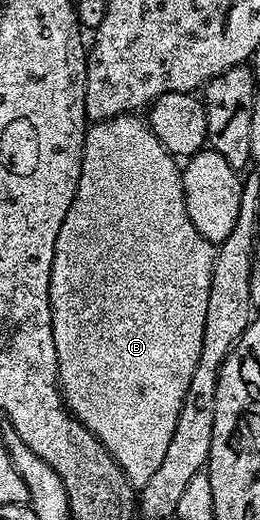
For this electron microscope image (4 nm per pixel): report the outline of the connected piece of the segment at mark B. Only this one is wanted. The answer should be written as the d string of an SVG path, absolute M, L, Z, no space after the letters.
M119 116L105 119L101 124L94 124L86 131L86 148L84 151L84 165L80 172L78 191L72 200L72 208L68 208L68 216L64 216L64 224L60 236L56 236L56 252L52 260L52 272L50 273L50 307L52 308L52 336L56 340L56 356L58 357L58 385L62 392L62 401L65 402L67 410L74 415L78 421L83 422L87 428L104 444L104 448L114 457L116 464L126 474L130 485L140 488L149 480L154 472L160 468L160 462L164 460L164 454L168 452L168 444L172 441L172 432L176 432L176 420L180 416L180 404L184 404L184 392L188 392L188 384L192 380L192 372L196 372L196 360L198 359L198 348L204 340L204 320L206 319L206 294L212 288L212 268L214 267L214 255L216 246L213 241L196 232L196 224L188 216L188 208L182 203L184 188L182 187L182 171L174 170L175 159L167 155L164 144L160 144L157 136L150 132L149 121L138 119L138 116Z

